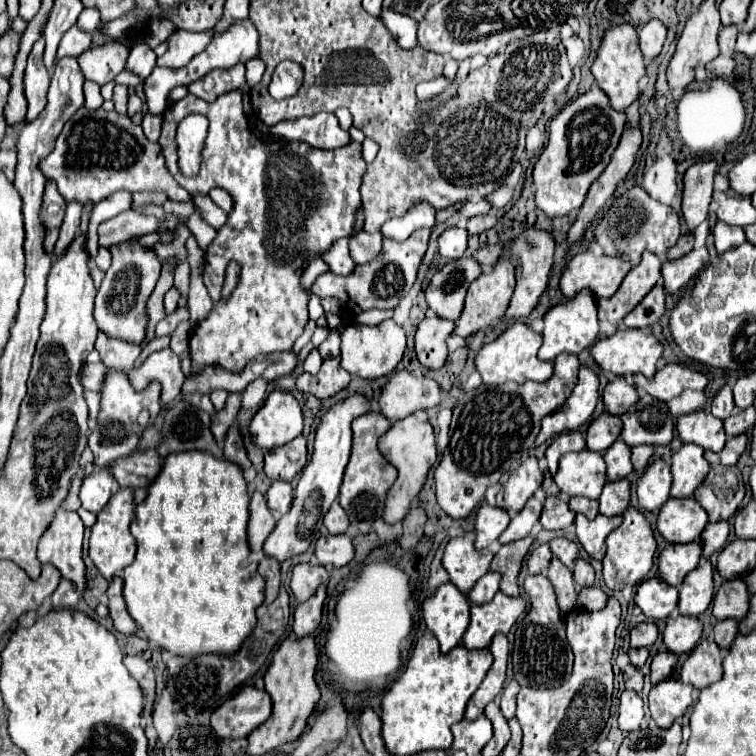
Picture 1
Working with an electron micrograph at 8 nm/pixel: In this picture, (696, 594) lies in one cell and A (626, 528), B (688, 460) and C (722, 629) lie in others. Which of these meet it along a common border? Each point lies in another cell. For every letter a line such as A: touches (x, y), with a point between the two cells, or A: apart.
A: apart
B: apart
C: apart

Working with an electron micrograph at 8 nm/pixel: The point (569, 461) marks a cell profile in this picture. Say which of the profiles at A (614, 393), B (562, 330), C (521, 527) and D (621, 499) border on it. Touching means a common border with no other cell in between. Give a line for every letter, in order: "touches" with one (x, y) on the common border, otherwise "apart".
A: apart
B: apart
C: apart
D: touches (602, 489)

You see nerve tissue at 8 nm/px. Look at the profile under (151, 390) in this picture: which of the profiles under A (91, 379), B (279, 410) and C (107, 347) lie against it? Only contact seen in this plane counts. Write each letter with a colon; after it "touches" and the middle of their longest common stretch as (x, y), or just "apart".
A: touches (102, 379)
B: apart
C: touches (117, 370)

